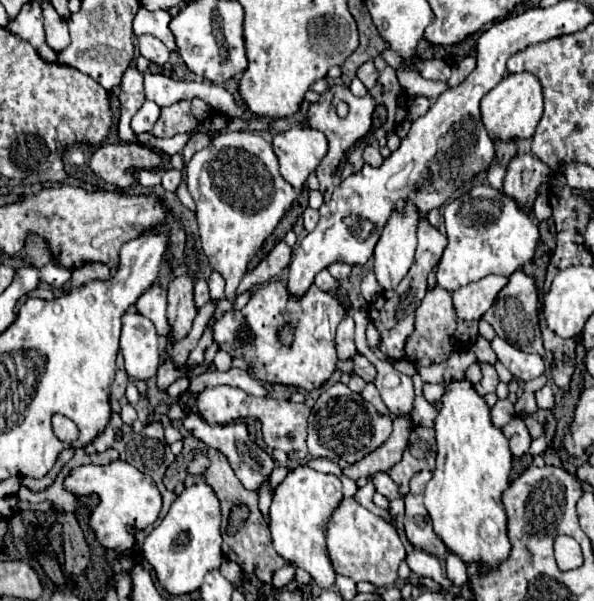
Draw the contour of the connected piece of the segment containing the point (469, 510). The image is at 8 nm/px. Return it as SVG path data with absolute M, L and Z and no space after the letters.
M469 380L449 382L445 388L447 392L441 398L439 416L435 420L437 468L425 488L425 508L431 516L435 534L443 540L449 552L459 556L467 566L479 562L487 568L497 568L511 554L511 542L507 536L507 514L501 502L501 494L509 486L509 472L513 460L509 442L503 436L503 432L491 424L489 406L485 404L483 396L475 392Z

